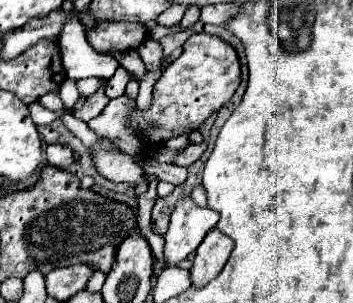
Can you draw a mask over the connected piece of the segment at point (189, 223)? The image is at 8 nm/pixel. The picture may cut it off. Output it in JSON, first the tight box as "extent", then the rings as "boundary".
{"extent":[164,200,218,268],"boundary":[[[180,200],[170,216],[170,228],[166,232],[166,244],[164,244],[164,260],[168,268],[176,268],[182,260],[186,260],[186,256],[190,252],[194,252],[198,248],[198,244],[202,242],[202,238],[206,236],[206,232],[216,226],[218,222],[218,214],[210,208],[200,208],[196,206],[192,200]]]}

